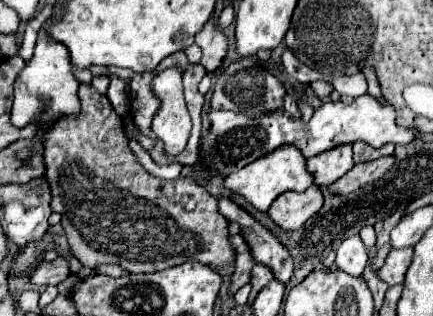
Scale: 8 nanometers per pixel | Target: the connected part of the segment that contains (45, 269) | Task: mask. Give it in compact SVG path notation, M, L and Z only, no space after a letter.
M58 255L54 261L40 261L30 273L34 285L58 285L70 275L70 263L66 257Z

